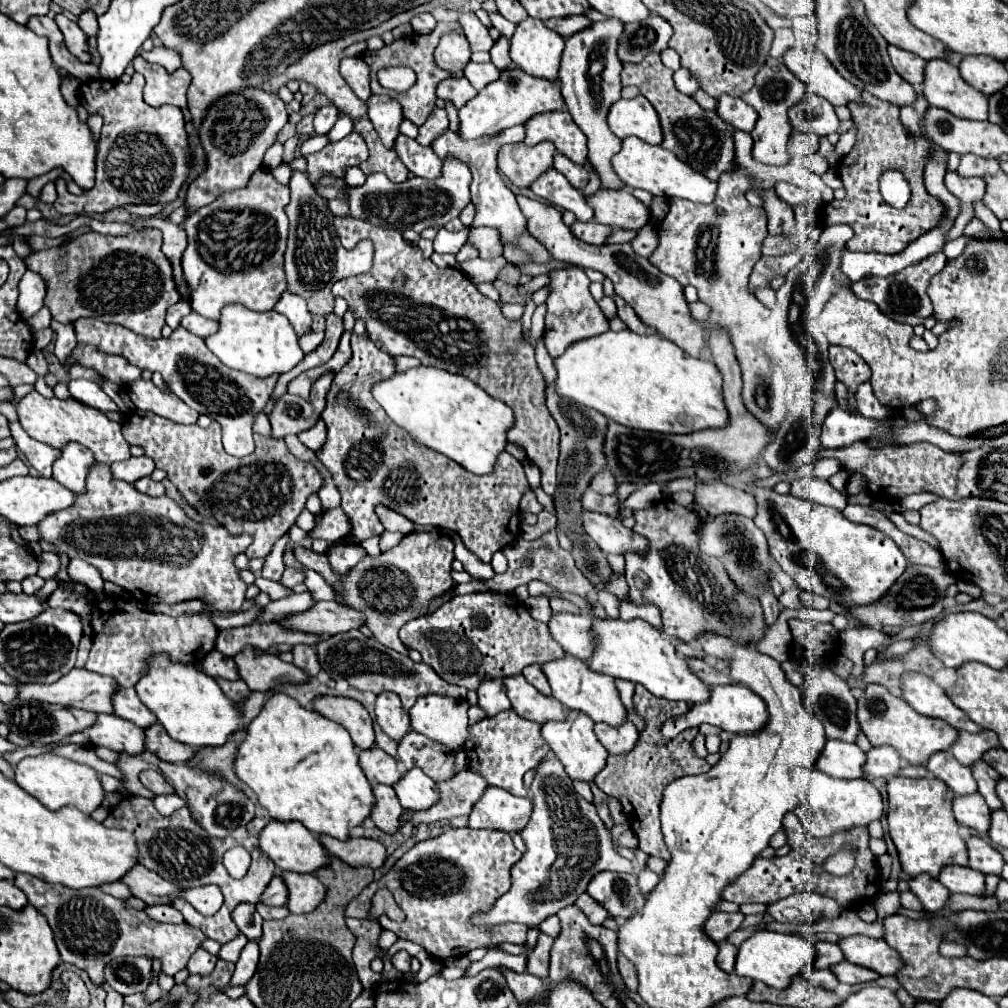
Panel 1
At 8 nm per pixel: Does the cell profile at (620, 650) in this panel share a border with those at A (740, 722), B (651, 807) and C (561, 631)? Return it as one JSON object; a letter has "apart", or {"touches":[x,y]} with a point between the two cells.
{"A":{"touches":[704,702]},"B":{"touches":[651,693]},"C":{"touches":[595,639]}}

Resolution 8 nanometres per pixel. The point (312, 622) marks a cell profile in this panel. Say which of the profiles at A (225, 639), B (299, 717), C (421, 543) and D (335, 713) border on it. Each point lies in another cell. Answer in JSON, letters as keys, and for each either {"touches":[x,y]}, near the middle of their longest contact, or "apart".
{"A":{"touches":[304,631]},"B":"apart","C":{"touches":[359,610]},"D":"apart"}

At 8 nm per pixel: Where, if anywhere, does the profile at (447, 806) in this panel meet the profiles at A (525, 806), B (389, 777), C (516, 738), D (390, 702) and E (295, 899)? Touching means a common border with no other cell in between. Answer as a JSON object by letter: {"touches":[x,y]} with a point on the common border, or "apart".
{"A":{"touches":[478,799]},"B":"apart","C":{"touches":[480,774]},"D":"apart","E":"apart"}

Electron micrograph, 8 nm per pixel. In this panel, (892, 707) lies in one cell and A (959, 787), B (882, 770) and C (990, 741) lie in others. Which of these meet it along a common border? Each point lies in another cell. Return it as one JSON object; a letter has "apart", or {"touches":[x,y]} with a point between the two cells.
{"A":{"touches":[934,754]},"B":{"touches":[895,750]},"C":{"touches":[956,740]}}

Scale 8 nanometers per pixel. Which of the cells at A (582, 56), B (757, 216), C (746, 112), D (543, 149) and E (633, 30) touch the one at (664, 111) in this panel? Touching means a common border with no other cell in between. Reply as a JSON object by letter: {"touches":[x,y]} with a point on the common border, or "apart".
{"A":{"touches":[620,75]},"B":{"touches":[734,156]},"C":{"touches":[724,120]},"D":"apart","E":{"touches":[643,59]}}

